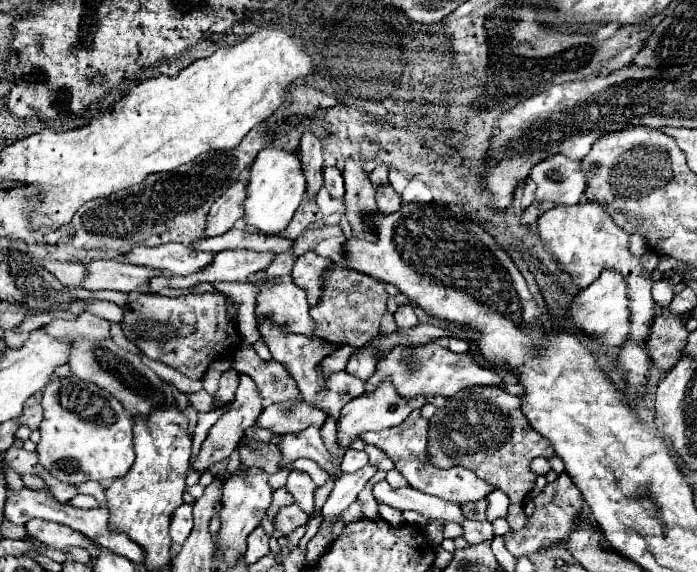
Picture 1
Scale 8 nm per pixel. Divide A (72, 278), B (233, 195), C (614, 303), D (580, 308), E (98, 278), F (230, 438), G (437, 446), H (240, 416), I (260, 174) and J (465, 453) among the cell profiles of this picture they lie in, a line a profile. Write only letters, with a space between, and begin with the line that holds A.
A
B
C D
E
F H
G J
I

